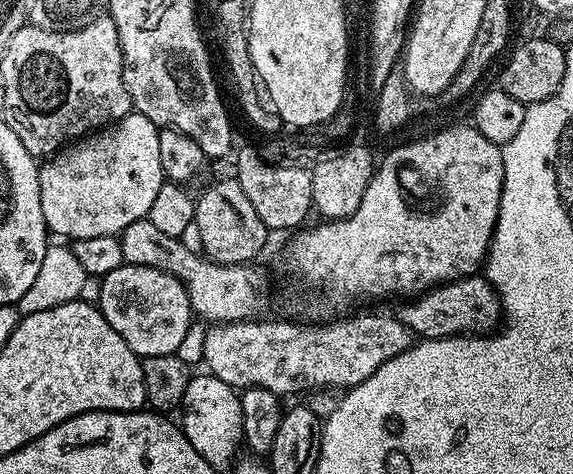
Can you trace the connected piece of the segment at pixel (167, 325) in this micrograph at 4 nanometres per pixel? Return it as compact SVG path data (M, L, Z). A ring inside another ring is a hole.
M122 264L107 273L101 280L98 308L110 327L126 339L128 346L141 359L176 353L194 322L192 304L184 284L174 275L154 267Z

